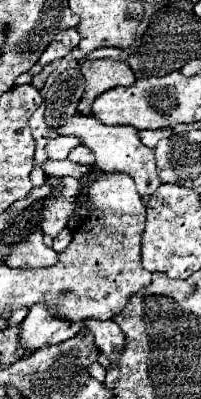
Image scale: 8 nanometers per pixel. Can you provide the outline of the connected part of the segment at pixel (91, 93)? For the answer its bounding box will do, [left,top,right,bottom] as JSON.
[78,58,136,114]

